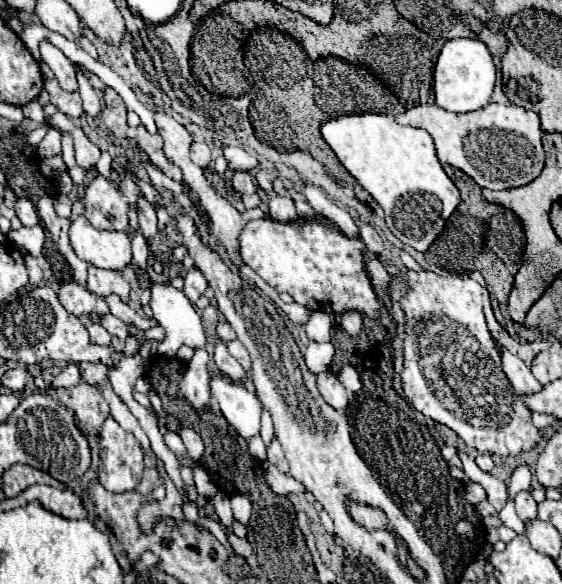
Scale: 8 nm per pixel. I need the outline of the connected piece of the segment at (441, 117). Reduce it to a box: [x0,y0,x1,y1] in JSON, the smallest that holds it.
[397,103,545,189]

